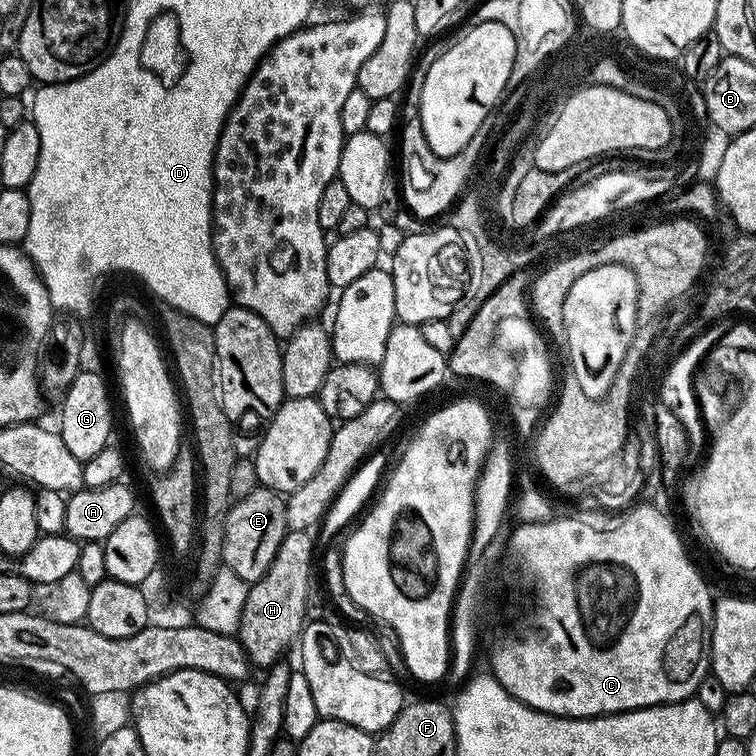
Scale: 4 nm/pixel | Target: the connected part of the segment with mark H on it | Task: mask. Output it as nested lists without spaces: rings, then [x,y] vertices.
[[[289,530],[282,546],[278,546],[278,554],[274,554],[270,570],[248,589],[238,639],[257,669],[267,670],[281,663],[284,651],[299,641],[304,630],[309,615],[308,587],[312,584],[312,535],[311,531]]]

